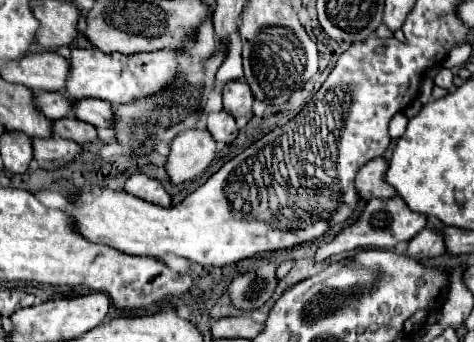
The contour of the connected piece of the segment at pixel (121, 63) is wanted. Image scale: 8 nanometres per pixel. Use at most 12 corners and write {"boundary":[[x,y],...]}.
{"boundary":[[72,48],[70,98],[126,104],[176,78],[176,52]]}

